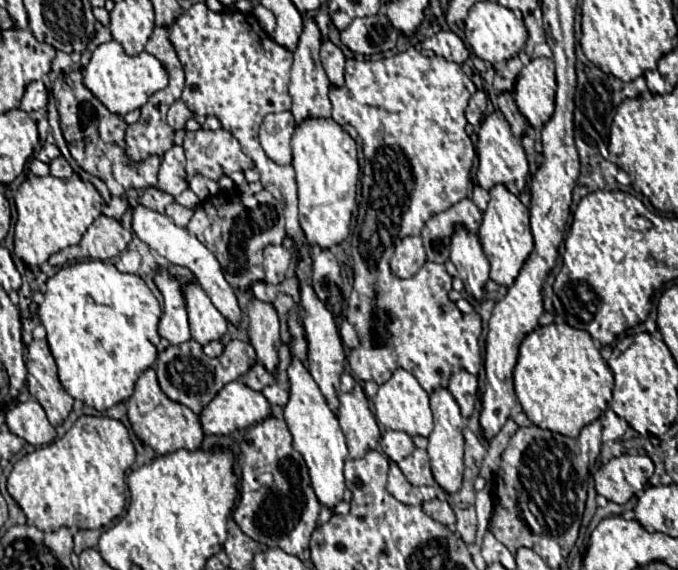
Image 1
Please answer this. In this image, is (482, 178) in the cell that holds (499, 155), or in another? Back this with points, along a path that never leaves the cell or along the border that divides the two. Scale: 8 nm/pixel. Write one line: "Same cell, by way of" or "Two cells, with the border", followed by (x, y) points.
Same cell, by way of (484, 160)

